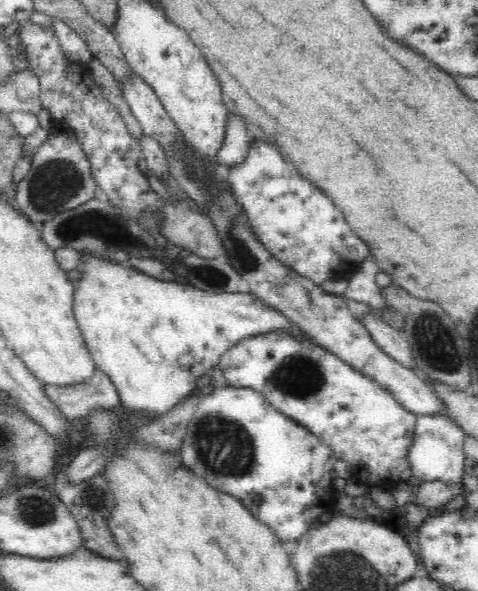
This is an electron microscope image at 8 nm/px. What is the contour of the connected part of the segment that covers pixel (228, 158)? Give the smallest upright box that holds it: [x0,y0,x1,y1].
[215,112,251,167]

